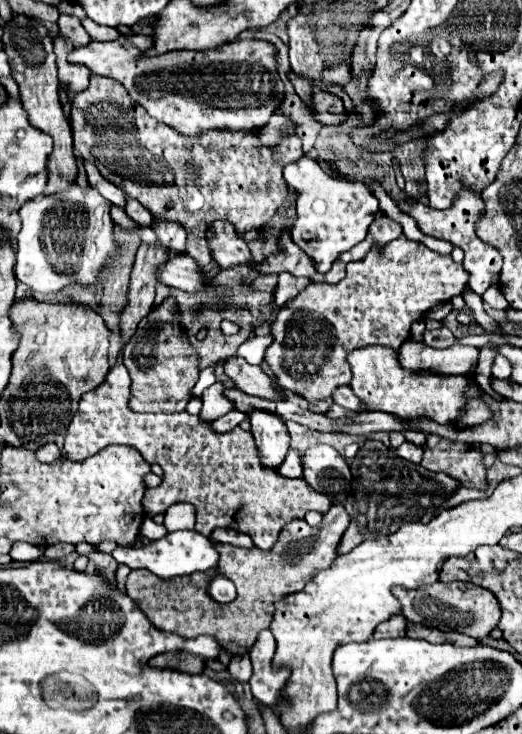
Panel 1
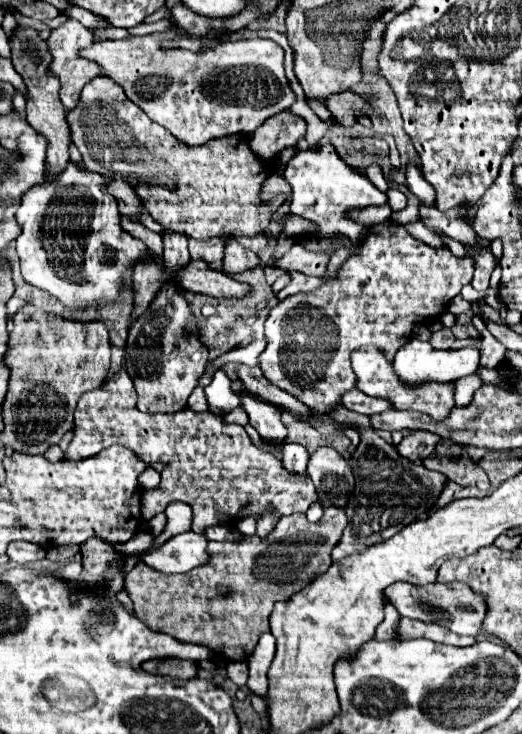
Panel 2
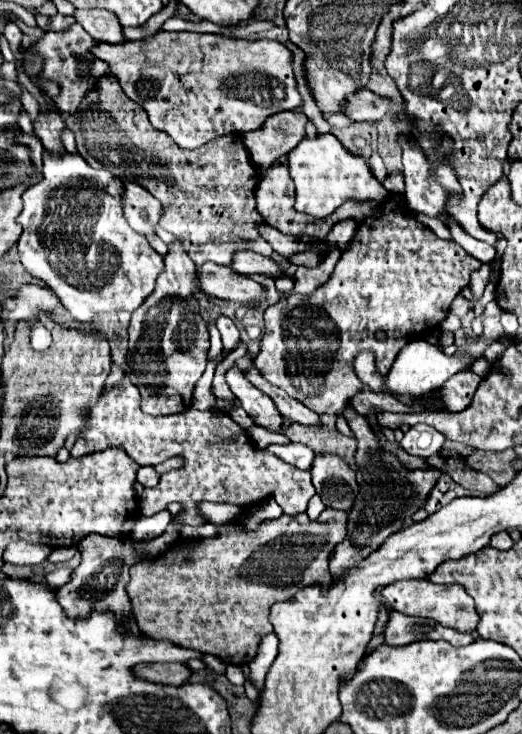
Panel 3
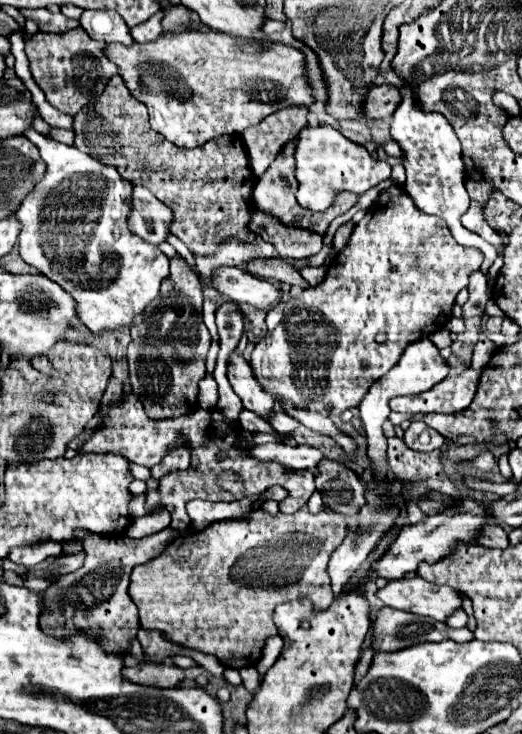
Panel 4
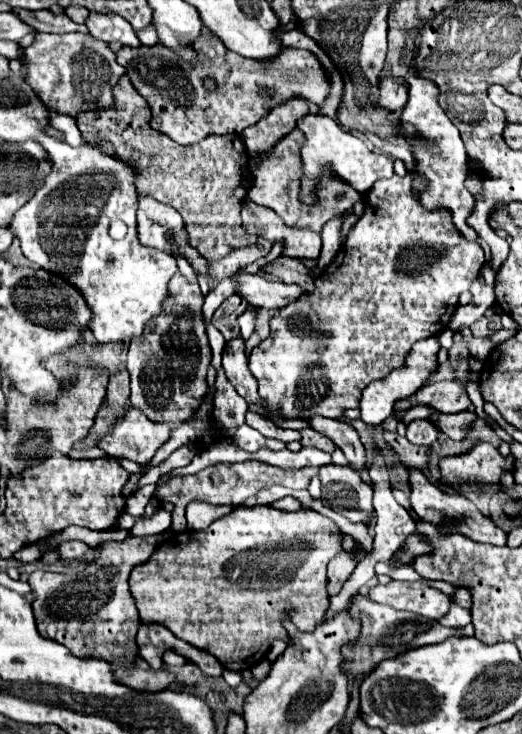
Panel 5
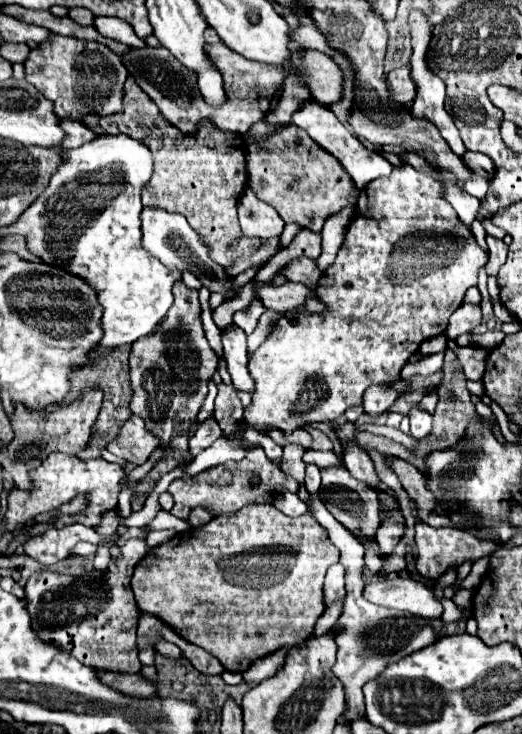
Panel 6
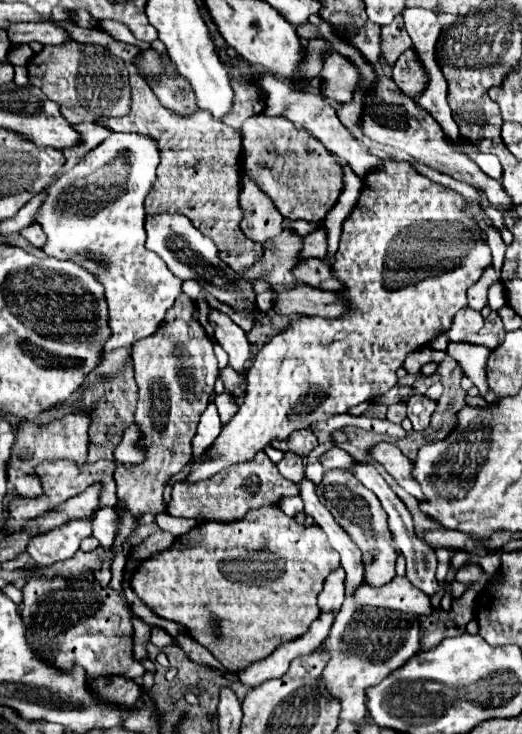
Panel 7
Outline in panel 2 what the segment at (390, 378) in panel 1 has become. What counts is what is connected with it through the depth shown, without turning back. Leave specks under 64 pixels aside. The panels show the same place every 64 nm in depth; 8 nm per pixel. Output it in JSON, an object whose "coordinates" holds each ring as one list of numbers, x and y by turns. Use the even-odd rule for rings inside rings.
{"coordinates":[[362,346,352,352,352,370,358,378,356,388,368,396,386,398,394,404,396,410,418,410,430,414,434,420,444,420,454,406,454,386,452,384,424,384,420,388,410,388,398,380,392,370,392,364,386,362,384,354,376,346]]}

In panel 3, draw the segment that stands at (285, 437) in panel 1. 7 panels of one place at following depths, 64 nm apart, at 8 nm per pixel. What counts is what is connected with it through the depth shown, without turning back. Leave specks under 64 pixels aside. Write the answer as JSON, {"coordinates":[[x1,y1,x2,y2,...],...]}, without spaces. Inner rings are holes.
{"coordinates":[[234,364,226,372,226,382,228,382,232,394,240,400,240,406,254,418,254,422,258,426,264,426,272,432,280,430,282,416,280,416,278,408,274,406,274,400,270,396,266,396,264,392,260,392,256,386,252,386,246,372,240,370,238,364]]}

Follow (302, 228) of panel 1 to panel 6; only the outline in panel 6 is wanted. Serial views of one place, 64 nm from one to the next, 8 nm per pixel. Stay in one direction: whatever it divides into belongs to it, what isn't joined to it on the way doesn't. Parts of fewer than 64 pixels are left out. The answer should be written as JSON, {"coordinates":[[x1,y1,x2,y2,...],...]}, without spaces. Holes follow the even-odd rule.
{"coordinates":[[306,100,302,106,300,106,300,112,296,112,296,116,292,116,292,124,304,128,308,132,308,136,318,144,322,146,326,152,330,152,332,156,336,156,340,160,340,164,344,166,344,170,350,174,350,178,354,180,354,184,362,190,366,184,370,184,372,180,380,178,380,176,388,176,392,172,392,166,386,158,382,158,378,152,374,150,368,150,356,136,350,134,350,130,340,124,340,120,336,118,336,114,326,106,326,104,320,104,318,100]]}

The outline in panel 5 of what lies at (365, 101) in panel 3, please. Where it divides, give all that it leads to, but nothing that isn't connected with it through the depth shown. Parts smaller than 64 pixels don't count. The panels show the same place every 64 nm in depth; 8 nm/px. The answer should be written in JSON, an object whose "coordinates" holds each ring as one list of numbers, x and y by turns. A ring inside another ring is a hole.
{"coordinates":[[386,78,380,82,380,106,398,112,408,102,408,84,402,78]]}

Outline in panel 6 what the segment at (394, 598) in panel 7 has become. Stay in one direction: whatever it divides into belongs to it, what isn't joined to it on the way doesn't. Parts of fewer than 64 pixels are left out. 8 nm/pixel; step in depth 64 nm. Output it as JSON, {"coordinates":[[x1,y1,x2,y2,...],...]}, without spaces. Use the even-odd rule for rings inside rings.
{"coordinates":[[410,578,370,582,364,588,364,598,378,606,412,612,420,618,442,616,442,604,434,598,432,590]]}

